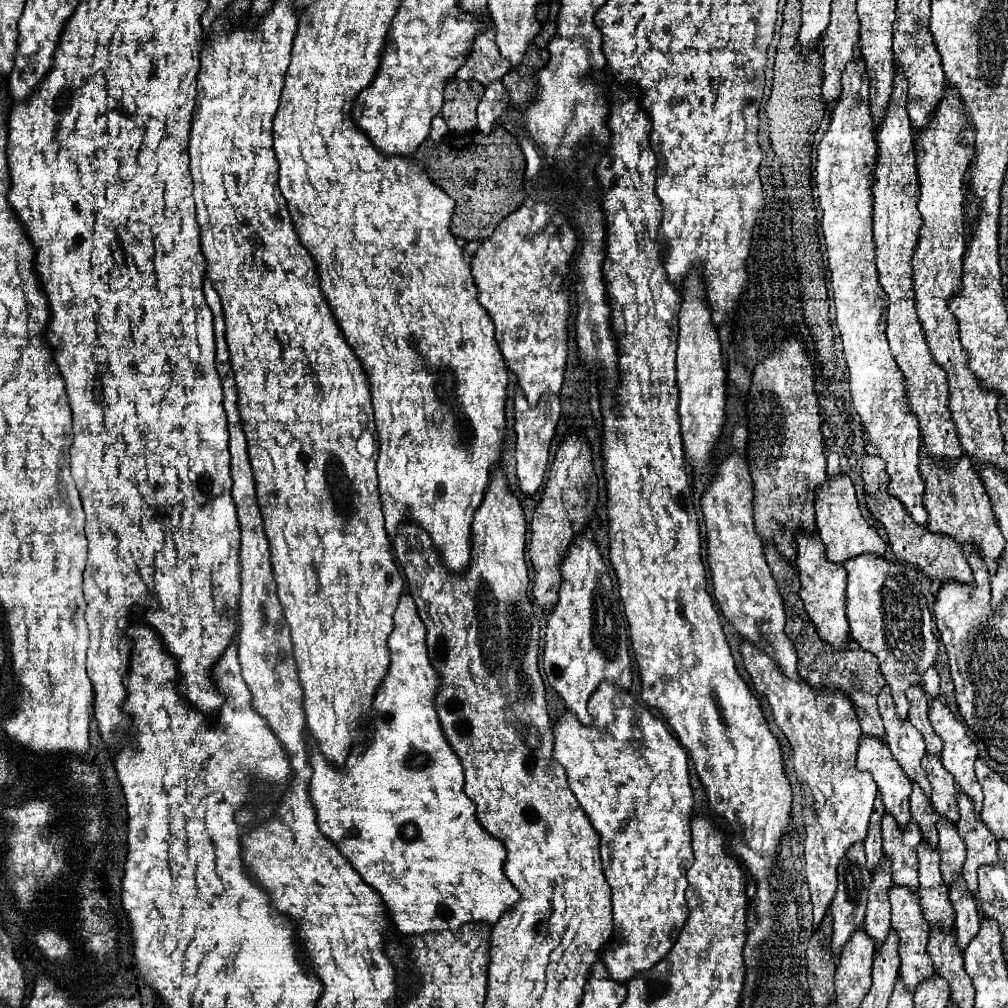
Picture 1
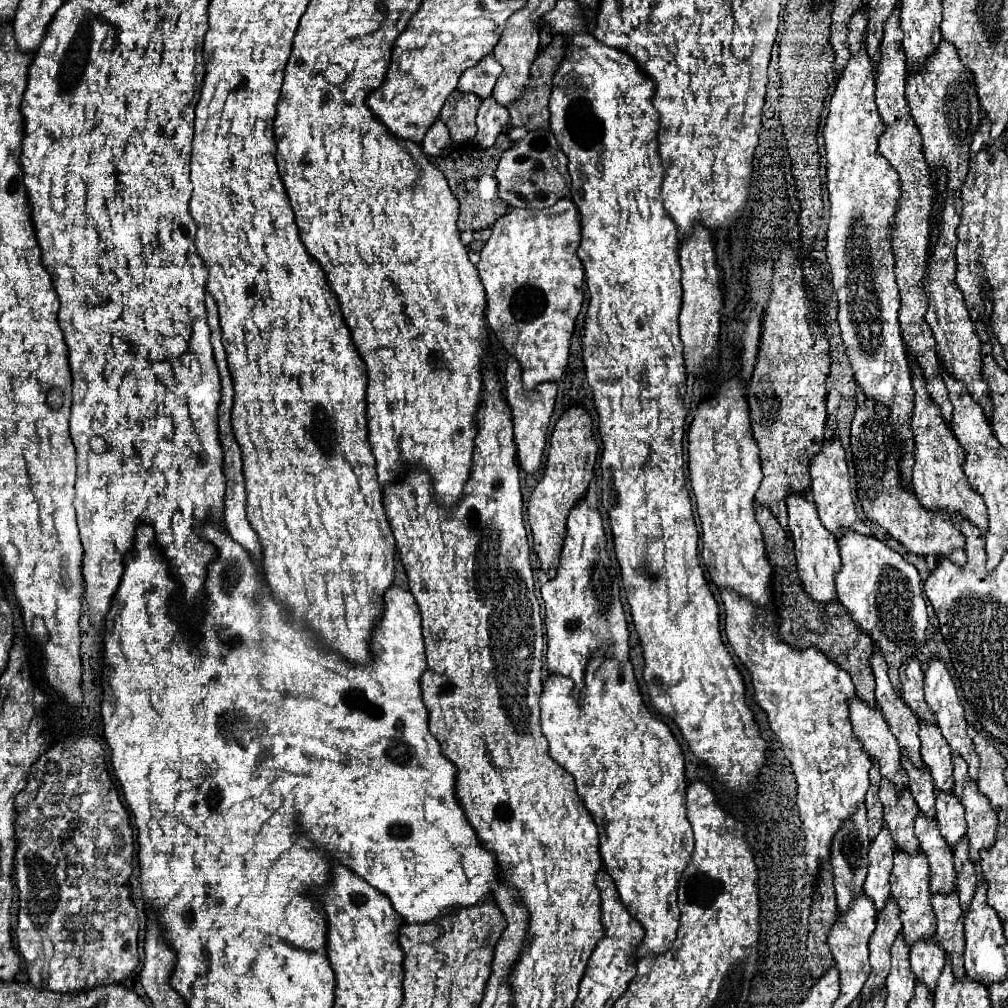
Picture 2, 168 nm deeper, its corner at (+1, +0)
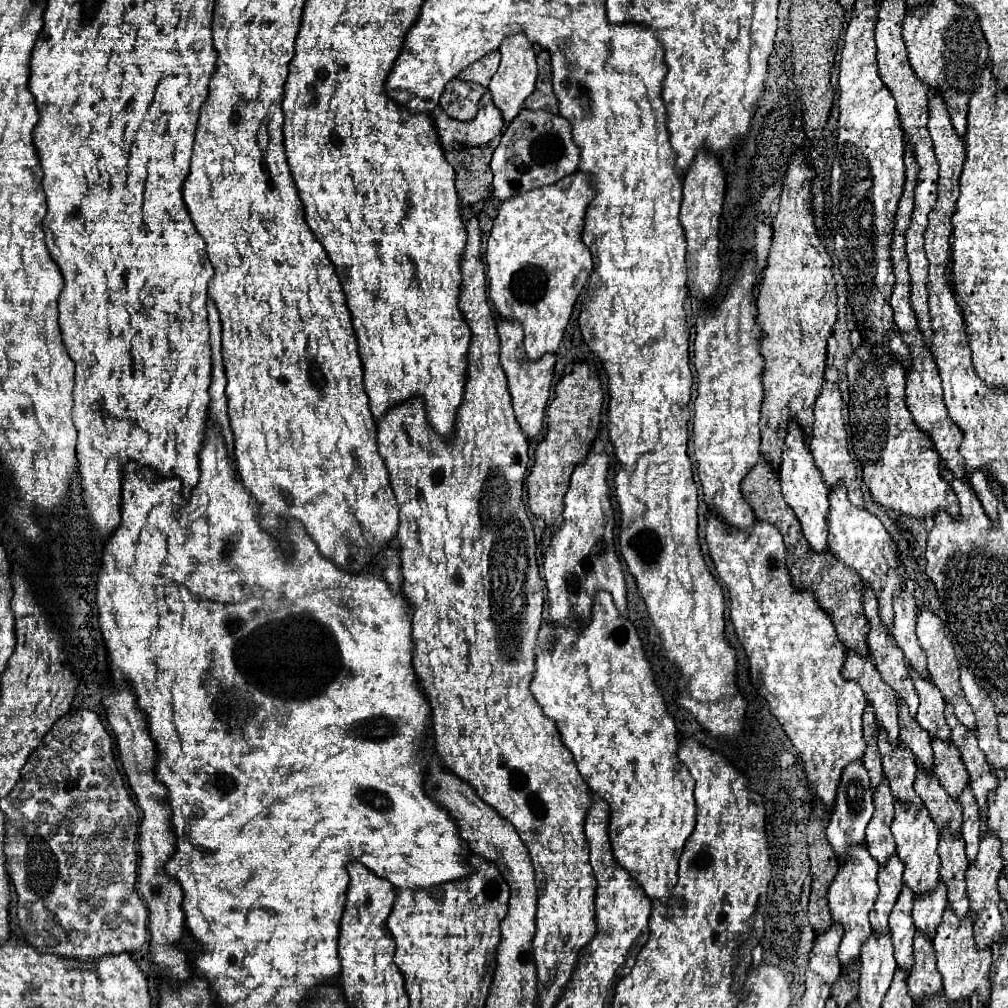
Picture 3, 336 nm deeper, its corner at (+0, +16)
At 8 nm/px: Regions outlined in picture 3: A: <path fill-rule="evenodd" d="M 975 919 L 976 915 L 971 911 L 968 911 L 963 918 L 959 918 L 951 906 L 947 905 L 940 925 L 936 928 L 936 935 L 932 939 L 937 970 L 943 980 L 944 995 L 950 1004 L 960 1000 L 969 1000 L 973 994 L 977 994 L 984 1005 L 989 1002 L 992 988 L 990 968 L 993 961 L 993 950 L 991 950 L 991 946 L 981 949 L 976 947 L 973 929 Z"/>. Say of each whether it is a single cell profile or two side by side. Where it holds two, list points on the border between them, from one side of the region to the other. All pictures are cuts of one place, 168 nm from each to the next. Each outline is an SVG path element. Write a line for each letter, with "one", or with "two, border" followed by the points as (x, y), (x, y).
A: one

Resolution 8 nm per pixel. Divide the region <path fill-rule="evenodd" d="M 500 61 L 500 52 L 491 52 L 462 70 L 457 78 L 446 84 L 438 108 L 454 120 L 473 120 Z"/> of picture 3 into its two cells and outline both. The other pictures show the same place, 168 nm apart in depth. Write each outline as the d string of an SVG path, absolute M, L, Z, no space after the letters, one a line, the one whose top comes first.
M499 51L488 53L488 55L483 56L477 62L466 67L465 70L462 70L457 77L460 80L475 82L475 84L487 87L494 74L498 71L500 61L501 55Z
M460 78L450 80L439 100L439 109L454 120L473 120L478 113L479 102L487 87Z

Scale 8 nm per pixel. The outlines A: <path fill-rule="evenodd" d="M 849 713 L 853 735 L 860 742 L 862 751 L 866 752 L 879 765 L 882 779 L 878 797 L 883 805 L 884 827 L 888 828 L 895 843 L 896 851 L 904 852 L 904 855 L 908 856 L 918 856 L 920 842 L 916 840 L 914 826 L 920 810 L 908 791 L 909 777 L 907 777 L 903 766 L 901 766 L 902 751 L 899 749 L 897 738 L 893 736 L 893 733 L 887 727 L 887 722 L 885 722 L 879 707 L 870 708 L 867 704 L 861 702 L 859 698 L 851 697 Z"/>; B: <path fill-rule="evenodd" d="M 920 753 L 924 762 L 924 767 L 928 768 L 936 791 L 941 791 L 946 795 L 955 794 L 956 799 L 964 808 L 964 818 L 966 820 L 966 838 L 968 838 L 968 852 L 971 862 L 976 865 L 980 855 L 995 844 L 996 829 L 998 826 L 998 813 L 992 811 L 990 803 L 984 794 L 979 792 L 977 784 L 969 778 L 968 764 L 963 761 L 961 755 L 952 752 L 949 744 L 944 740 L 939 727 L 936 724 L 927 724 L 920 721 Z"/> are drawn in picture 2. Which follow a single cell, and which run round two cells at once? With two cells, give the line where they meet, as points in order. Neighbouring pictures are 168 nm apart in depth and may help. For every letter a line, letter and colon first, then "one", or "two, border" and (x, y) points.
A: two, border (882, 779), (888, 780), (900, 790), (907, 789)
B: two, border (952, 752), (952, 773), (952, 793)

